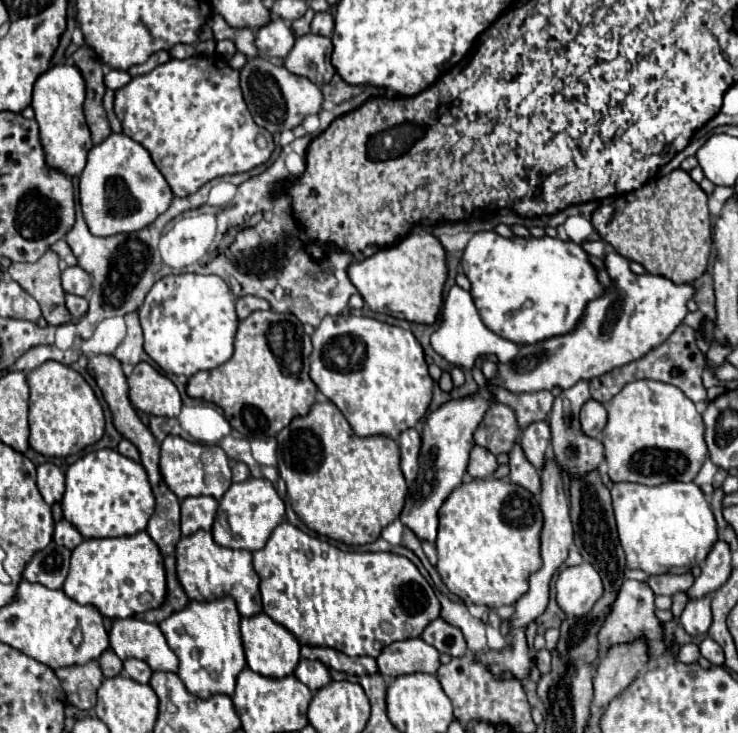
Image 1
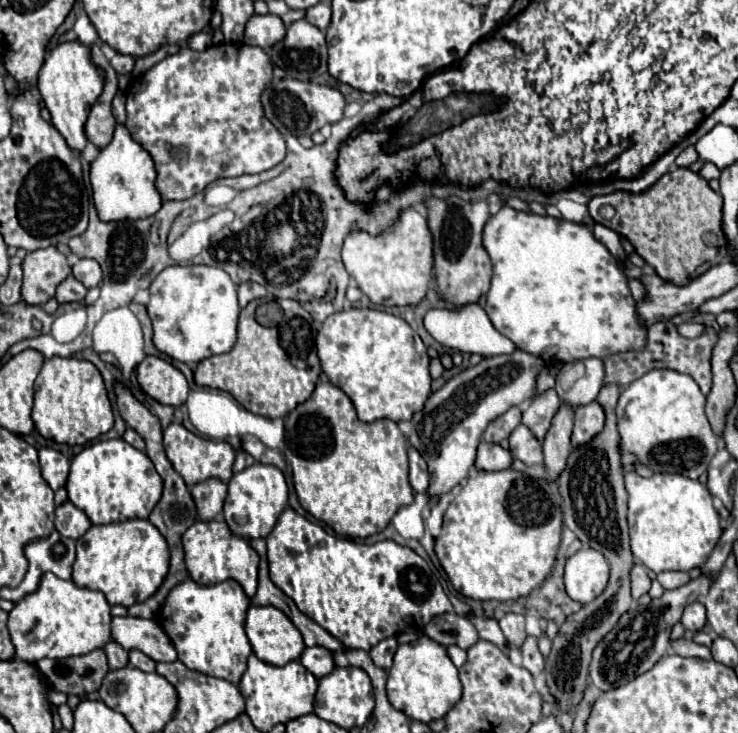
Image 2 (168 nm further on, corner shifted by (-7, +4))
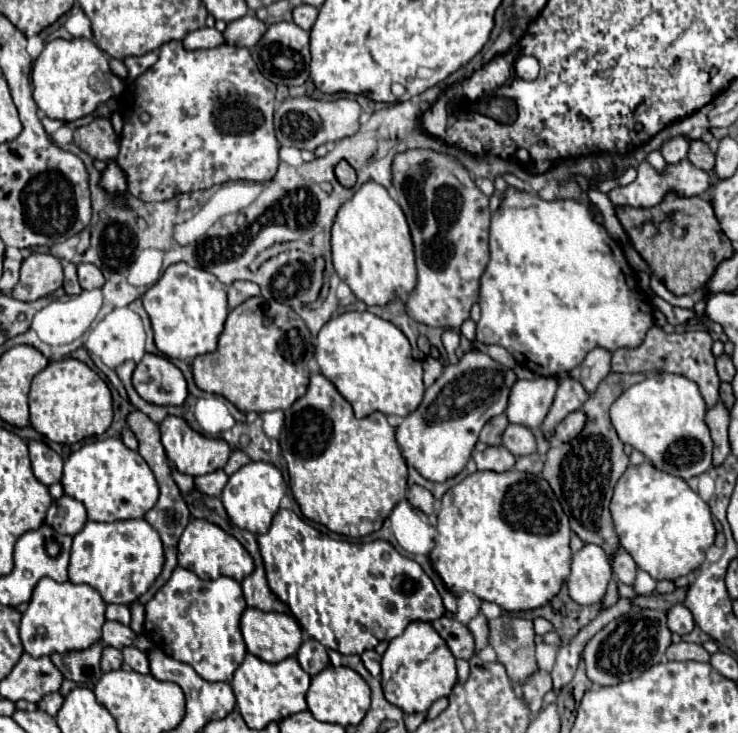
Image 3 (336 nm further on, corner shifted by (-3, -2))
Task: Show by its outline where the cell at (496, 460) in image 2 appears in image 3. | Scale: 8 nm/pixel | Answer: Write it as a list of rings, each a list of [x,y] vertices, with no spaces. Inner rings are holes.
[[[488,447],[486,451],[474,451],[472,457],[480,471],[496,471],[496,473],[510,471],[516,461],[516,457],[504,447]]]

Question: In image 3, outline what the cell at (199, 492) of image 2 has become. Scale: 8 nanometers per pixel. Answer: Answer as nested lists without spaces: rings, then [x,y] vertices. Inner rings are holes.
[[[218,469],[218,471],[214,471],[214,473],[196,477],[196,479],[194,479],[194,485],[196,485],[196,489],[198,489],[200,493],[204,493],[204,495],[220,497],[226,481],[228,481],[228,475],[226,475],[222,469]]]

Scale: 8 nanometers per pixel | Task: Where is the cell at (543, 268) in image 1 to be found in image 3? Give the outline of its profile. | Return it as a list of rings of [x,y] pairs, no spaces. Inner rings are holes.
[[[510,187],[510,191],[506,193],[506,197],[502,199],[502,205],[498,207],[496,213],[492,213],[492,223],[490,223],[490,263],[482,275],[482,287],[480,287],[480,309],[482,309],[482,317],[478,321],[478,329],[476,329],[476,339],[484,345],[500,345],[506,351],[512,353],[512,357],[516,359],[518,365],[528,367],[532,373],[536,375],[546,375],[546,377],[554,377],[554,375],[562,375],[574,367],[578,367],[584,361],[584,355],[588,355],[588,351],[602,347],[606,351],[616,351],[620,347],[640,347],[640,343],[644,341],[646,331],[654,325],[654,317],[652,317],[652,309],[650,305],[646,305],[644,301],[638,299],[638,281],[636,281],[636,271],[632,271],[632,267],[628,265],[620,245],[616,241],[612,241],[606,233],[606,229],[602,225],[598,225],[592,217],[592,213],[588,211],[586,203],[578,203],[578,201],[542,201],[536,195],[530,193],[522,193]]]

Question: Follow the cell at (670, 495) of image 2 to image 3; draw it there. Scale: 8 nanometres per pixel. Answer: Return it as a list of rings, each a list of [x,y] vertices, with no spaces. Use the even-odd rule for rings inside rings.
[[[648,463],[626,469],[614,487],[610,511],[622,547],[636,561],[638,569],[656,581],[674,581],[698,569],[716,537],[708,503],[684,479],[658,471]]]

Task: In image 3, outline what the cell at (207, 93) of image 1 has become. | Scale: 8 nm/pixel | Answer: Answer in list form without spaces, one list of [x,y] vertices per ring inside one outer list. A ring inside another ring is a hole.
[[[170,41],[166,45],[160,47],[158,53],[158,61],[156,65],[152,65],[146,73],[142,73],[140,77],[136,77],[130,85],[130,91],[126,91],[126,101],[122,115],[124,115],[124,131],[120,137],[120,153],[116,157],[118,165],[126,171],[128,175],[128,191],[130,195],[142,199],[142,201],[168,201],[180,193],[192,193],[192,191],[200,191],[200,189],[210,189],[214,185],[222,185],[226,181],[234,181],[234,179],[244,179],[244,181],[270,181],[276,175],[278,169],[278,141],[276,141],[276,133],[274,133],[274,107],[276,107],[276,99],[274,99],[274,91],[276,85],[270,79],[264,79],[264,75],[260,75],[260,69],[256,67],[250,51],[246,47],[236,47],[236,45],[220,45],[214,49],[198,49],[198,51],[186,51],[182,47],[180,41]]]

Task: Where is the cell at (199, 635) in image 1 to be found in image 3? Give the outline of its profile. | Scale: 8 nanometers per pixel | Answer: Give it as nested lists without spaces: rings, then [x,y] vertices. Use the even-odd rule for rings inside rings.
[[[176,567],[168,583],[146,603],[144,633],[168,657],[194,667],[206,681],[230,683],[234,671],[246,657],[240,633],[240,615],[246,609],[242,587],[230,577],[202,581],[196,573]]]

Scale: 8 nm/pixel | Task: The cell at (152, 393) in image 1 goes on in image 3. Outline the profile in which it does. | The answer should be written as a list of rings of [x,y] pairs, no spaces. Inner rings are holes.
[[[146,353],[134,369],[132,383],[136,393],[148,403],[182,405],[188,397],[186,381],[180,369],[166,357]]]

